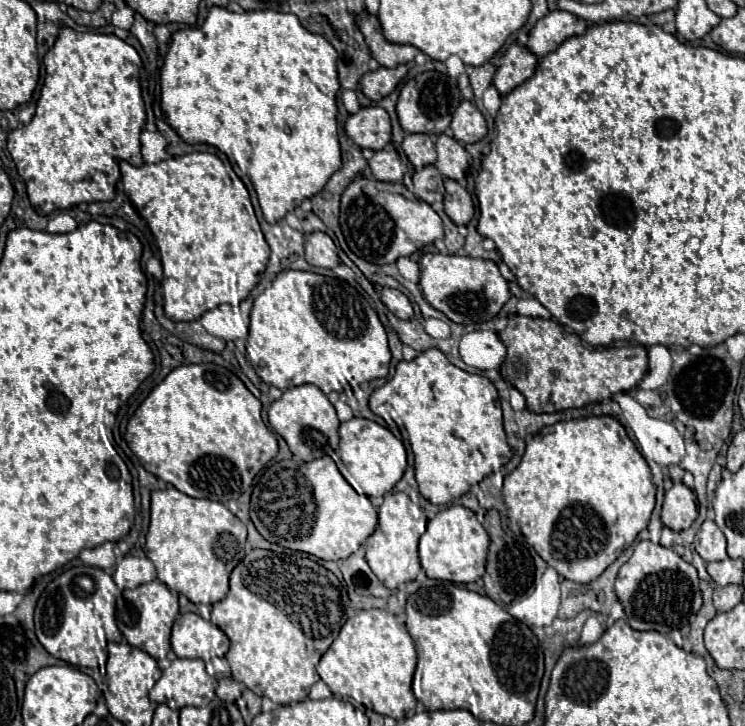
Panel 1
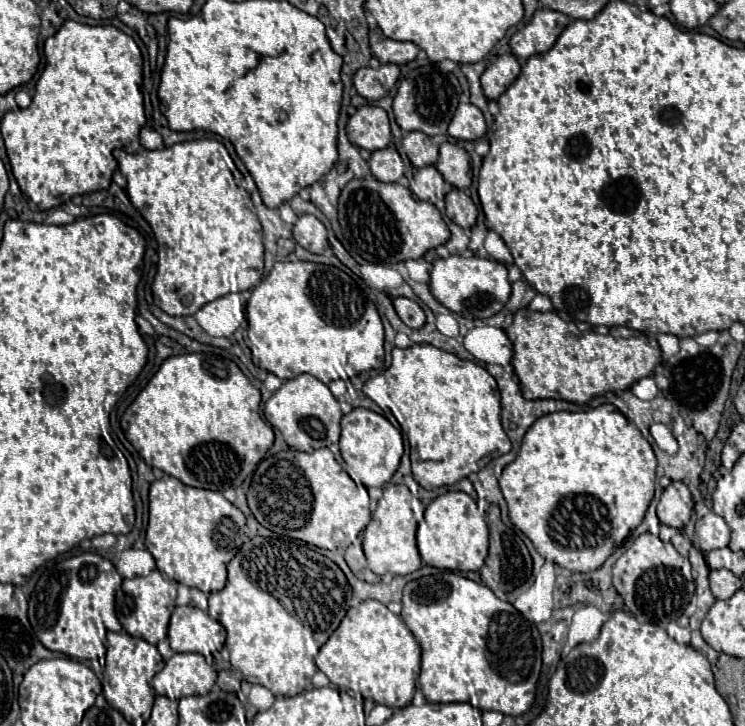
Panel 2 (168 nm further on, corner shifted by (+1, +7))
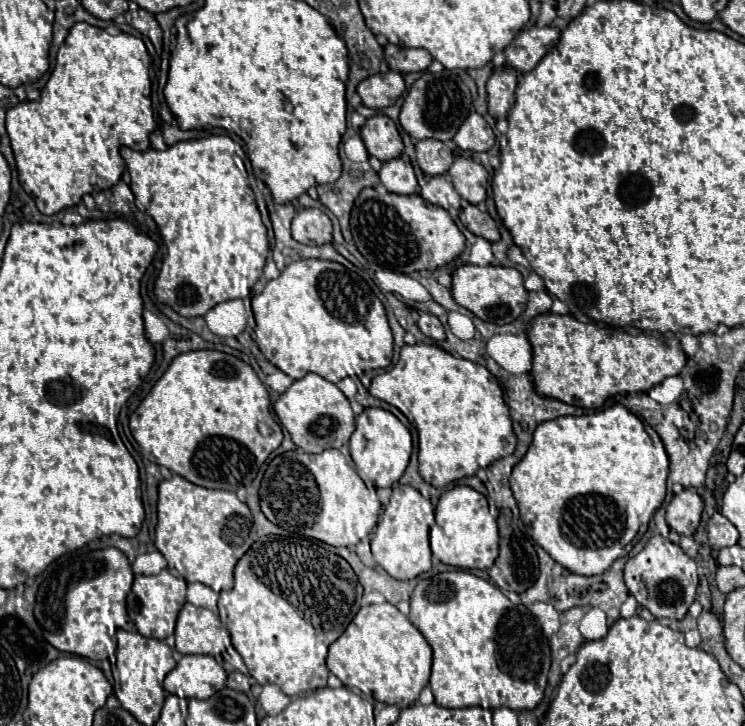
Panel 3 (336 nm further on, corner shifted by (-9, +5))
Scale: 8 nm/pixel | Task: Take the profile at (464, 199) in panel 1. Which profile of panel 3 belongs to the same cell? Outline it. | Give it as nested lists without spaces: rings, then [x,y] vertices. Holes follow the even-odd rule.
[[[464,202],[462,204],[462,210],[460,210],[460,222],[476,236],[482,236],[486,238],[488,242],[496,242],[500,238],[500,232],[494,224],[494,220],[490,218],[490,214],[486,210],[482,210],[480,206],[476,204],[468,204]]]

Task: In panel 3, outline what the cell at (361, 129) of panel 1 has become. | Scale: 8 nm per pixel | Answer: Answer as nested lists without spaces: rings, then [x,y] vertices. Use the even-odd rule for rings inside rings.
[[[376,114],[376,116],[368,118],[366,124],[360,128],[360,138],[362,138],[368,154],[376,156],[382,162],[398,158],[404,150],[396,124],[384,114]]]

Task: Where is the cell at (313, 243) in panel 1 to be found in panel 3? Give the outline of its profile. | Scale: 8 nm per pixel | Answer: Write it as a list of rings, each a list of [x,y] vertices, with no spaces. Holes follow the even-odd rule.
[[[302,208],[292,220],[292,236],[308,246],[324,246],[332,242],[332,222],[318,208]]]

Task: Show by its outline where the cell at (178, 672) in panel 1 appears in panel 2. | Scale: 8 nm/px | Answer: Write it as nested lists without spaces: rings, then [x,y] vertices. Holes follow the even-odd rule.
[[[174,654],[166,666],[152,678],[156,694],[180,700],[184,696],[208,694],[218,672],[206,664],[202,654]]]

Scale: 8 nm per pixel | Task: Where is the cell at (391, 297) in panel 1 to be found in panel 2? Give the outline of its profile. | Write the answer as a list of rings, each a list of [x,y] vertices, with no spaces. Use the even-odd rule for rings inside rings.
[[[394,298],[394,308],[406,326],[410,326],[410,328],[422,328],[424,326],[424,322],[426,322],[424,310],[414,300]]]

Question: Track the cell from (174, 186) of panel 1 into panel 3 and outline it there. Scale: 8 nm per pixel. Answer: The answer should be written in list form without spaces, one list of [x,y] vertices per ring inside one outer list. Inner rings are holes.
[[[208,136],[202,140],[176,142],[164,152],[154,148],[146,152],[120,148],[120,156],[124,156],[132,178],[130,188],[136,196],[136,206],[154,218],[168,248],[168,256],[158,274],[154,294],[158,302],[170,306],[184,318],[204,316],[220,302],[250,296],[252,286],[264,272],[266,256],[270,251],[269,240],[254,200],[254,192],[250,188],[244,161],[239,155],[246,154],[229,136]]]

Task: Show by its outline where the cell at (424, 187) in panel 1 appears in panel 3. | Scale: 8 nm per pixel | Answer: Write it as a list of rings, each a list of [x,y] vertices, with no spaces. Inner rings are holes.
[[[432,176],[426,180],[426,184],[420,188],[420,196],[434,204],[434,206],[442,206],[446,208],[454,218],[458,216],[460,212],[460,204],[462,204],[462,198],[460,194],[456,192],[454,184],[448,180],[448,176]]]

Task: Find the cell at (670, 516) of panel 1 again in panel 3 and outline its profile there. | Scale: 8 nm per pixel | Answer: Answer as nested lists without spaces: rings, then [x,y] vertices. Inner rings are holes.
[[[686,488],[676,494],[666,510],[666,522],[682,536],[692,536],[700,524],[704,502],[694,488]]]

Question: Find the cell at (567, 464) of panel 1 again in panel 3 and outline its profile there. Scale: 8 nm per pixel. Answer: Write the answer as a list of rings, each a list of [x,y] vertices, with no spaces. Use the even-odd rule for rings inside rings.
[[[620,403],[594,412],[594,414],[584,414],[584,416],[560,416],[556,420],[548,420],[544,424],[538,424],[538,428],[534,430],[534,440],[526,452],[526,456],[516,464],[516,468],[512,470],[510,476],[510,488],[514,492],[514,498],[518,502],[520,508],[520,516],[526,528],[526,534],[540,544],[560,566],[564,566],[566,570],[574,572],[574,574],[582,574],[582,576],[594,576],[594,574],[604,574],[612,562],[620,556],[626,556],[630,546],[640,538],[640,534],[644,534],[648,530],[648,522],[652,520],[654,512],[662,506],[666,496],[666,476],[669,473],[669,458],[662,444],[662,440],[644,420],[636,414],[628,410],[626,406]]]

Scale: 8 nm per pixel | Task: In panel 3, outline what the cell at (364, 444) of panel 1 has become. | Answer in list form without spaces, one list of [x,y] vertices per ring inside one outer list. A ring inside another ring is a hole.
[[[364,408],[364,412],[356,418],[356,430],[350,437],[349,451],[356,472],[371,492],[371,485],[387,488],[400,480],[412,454],[412,436],[392,412],[382,408]]]

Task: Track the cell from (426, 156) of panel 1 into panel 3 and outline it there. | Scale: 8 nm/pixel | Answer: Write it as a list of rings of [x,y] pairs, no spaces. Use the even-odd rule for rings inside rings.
[[[432,138],[416,142],[416,158],[418,158],[420,170],[428,176],[446,174],[454,160],[452,150],[444,142],[432,140]]]

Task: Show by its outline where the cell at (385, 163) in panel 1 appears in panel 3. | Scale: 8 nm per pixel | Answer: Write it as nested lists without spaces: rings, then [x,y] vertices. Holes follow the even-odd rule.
[[[398,156],[384,162],[380,170],[380,182],[388,188],[388,192],[394,194],[414,194],[418,186],[412,164],[406,156]]]

